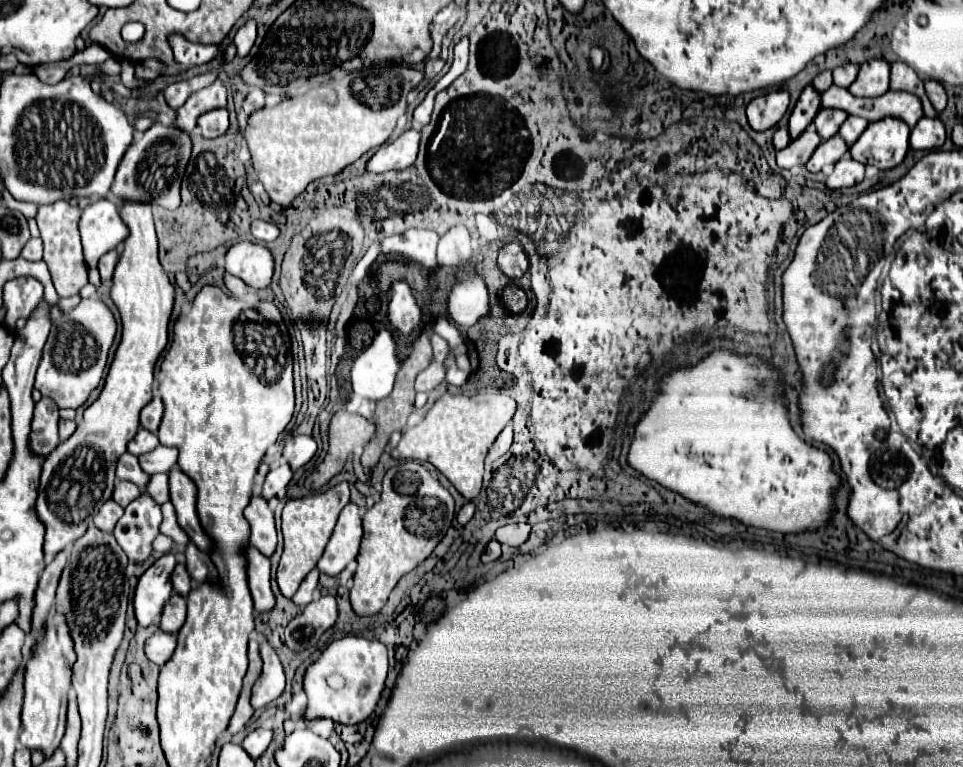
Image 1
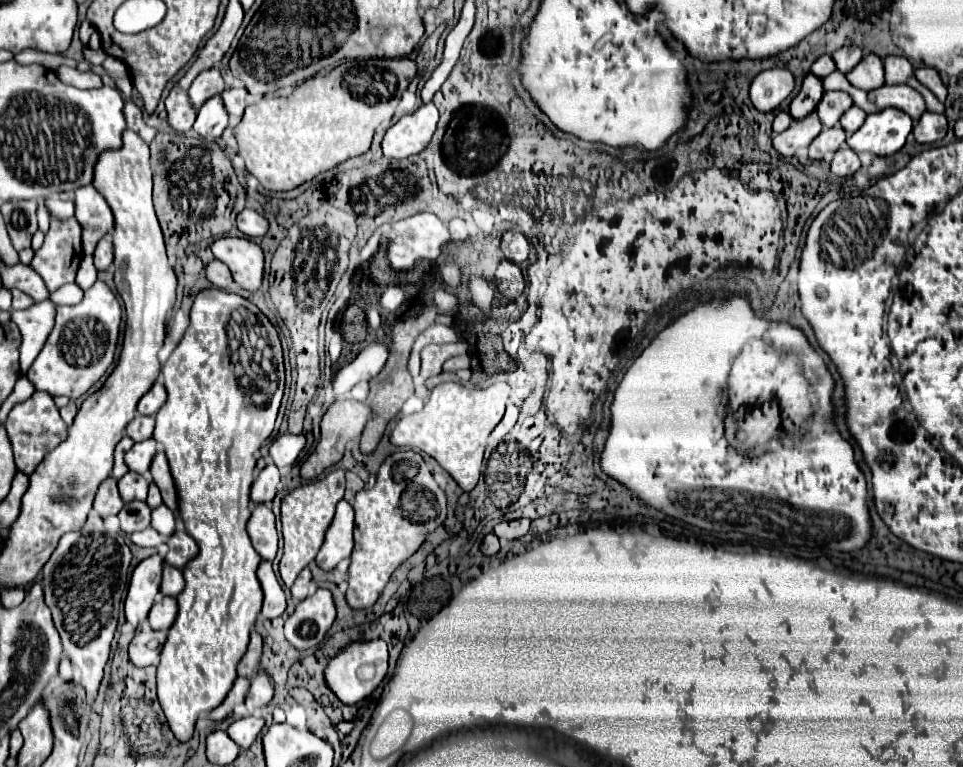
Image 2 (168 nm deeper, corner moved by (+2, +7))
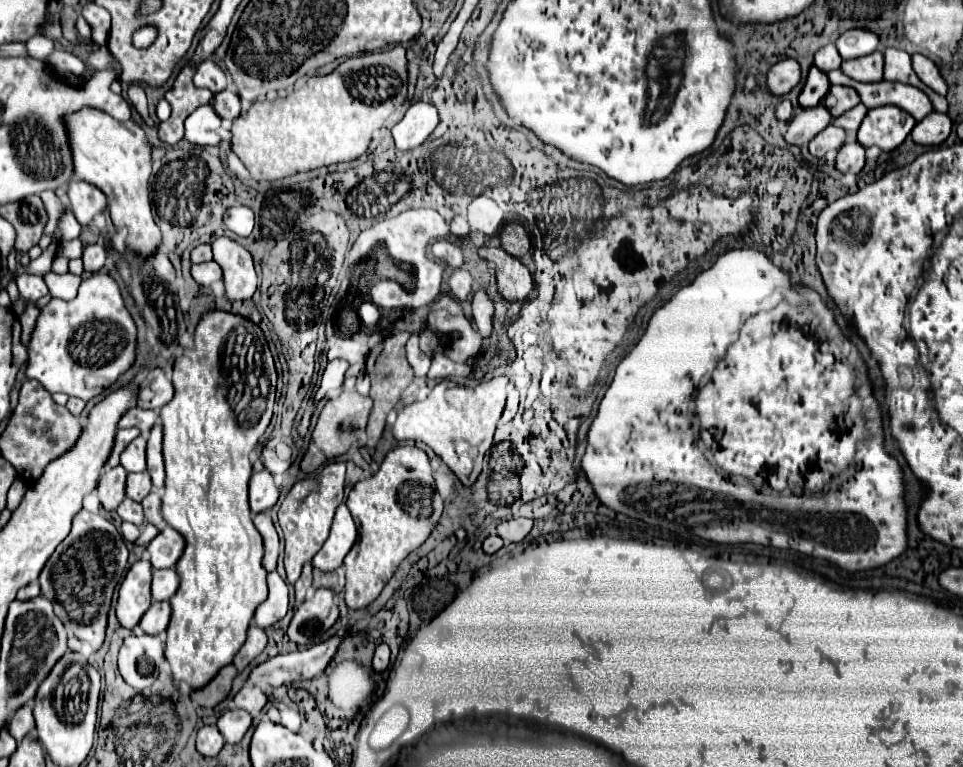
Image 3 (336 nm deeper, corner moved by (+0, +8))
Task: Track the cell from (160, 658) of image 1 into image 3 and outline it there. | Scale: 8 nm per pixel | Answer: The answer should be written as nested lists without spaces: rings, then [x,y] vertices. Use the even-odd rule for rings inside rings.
[[[129,635],[119,651],[119,671],[131,687],[145,689],[157,679],[161,659],[163,641],[159,637]]]

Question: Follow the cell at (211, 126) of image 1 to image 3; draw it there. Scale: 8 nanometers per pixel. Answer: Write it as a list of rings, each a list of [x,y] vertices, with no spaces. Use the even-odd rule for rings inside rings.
[[[201,105],[185,121],[185,139],[195,145],[219,145],[219,127],[221,117],[215,113],[213,105]]]

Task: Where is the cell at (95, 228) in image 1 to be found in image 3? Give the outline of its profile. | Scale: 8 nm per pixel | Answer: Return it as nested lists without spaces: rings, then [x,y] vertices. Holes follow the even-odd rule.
[[[85,181],[69,183],[69,201],[71,201],[71,211],[81,227],[91,225],[93,217],[107,209],[105,195],[95,185]]]

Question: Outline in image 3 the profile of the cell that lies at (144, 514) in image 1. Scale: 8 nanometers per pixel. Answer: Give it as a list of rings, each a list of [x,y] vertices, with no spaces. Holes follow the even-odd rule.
[[[123,499],[123,503],[117,507],[117,513],[123,521],[129,521],[133,525],[141,525],[145,521],[143,517],[143,507],[141,503],[135,503],[131,499]]]

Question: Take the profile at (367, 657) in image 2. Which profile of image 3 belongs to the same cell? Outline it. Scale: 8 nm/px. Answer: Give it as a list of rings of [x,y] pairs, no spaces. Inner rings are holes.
[[[381,643],[381,645],[377,645],[377,649],[375,649],[371,667],[373,667],[375,673],[383,673],[383,671],[387,669],[387,665],[389,665],[389,647],[387,647],[385,643]]]

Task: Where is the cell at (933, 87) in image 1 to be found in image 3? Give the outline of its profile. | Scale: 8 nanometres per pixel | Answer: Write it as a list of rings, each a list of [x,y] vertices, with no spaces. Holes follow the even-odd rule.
[[[919,53],[913,55],[913,69],[915,69],[917,77],[919,77],[925,85],[929,85],[929,87],[931,87],[933,91],[937,91],[939,95],[947,95],[947,83],[943,81],[943,77],[941,77],[937,65],[935,65],[929,57],[919,55]]]

